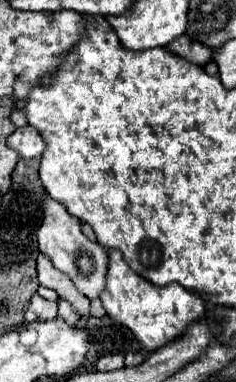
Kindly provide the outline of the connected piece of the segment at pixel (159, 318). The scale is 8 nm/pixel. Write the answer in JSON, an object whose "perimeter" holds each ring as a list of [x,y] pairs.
{"perimeter":[[[107,249],[109,255],[109,271],[107,271],[107,285],[101,291],[99,299],[103,301],[105,311],[121,325],[129,327],[133,335],[139,339],[143,349],[155,351],[175,337],[183,335],[185,329],[205,315],[205,301],[183,289],[183,287],[157,287],[139,273],[135,273],[123,259],[123,253],[117,249]]]}

